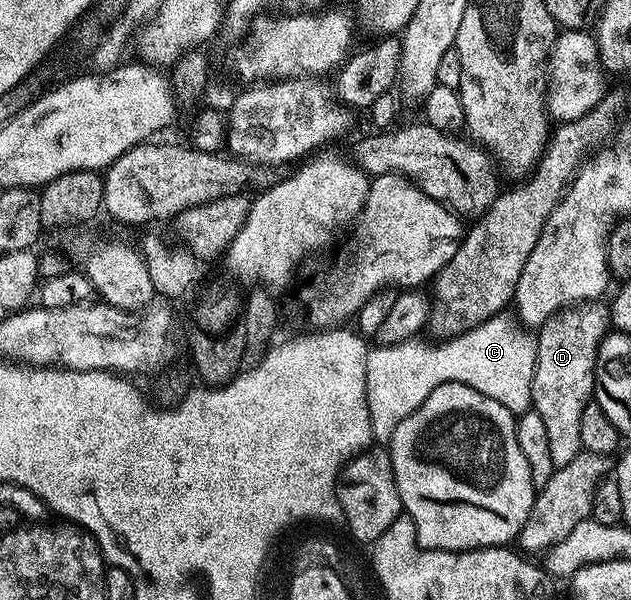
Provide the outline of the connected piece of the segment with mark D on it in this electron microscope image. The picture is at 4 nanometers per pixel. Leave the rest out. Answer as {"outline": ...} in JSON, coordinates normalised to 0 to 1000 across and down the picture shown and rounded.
{"outline":[[[938,507],[930,515],[910,513],[892,527],[876,530],[854,548],[856,563],[848,565],[849,618],[843,642],[842,682],[849,683],[865,707],[865,728],[872,733],[872,767],[878,767],[881,778],[903,773],[903,767],[910,767],[910,760],[921,753],[916,712],[922,702],[922,680],[929,680],[945,648],[945,587],[965,550],[967,530],[959,512],[956,517],[951,507]]]}

